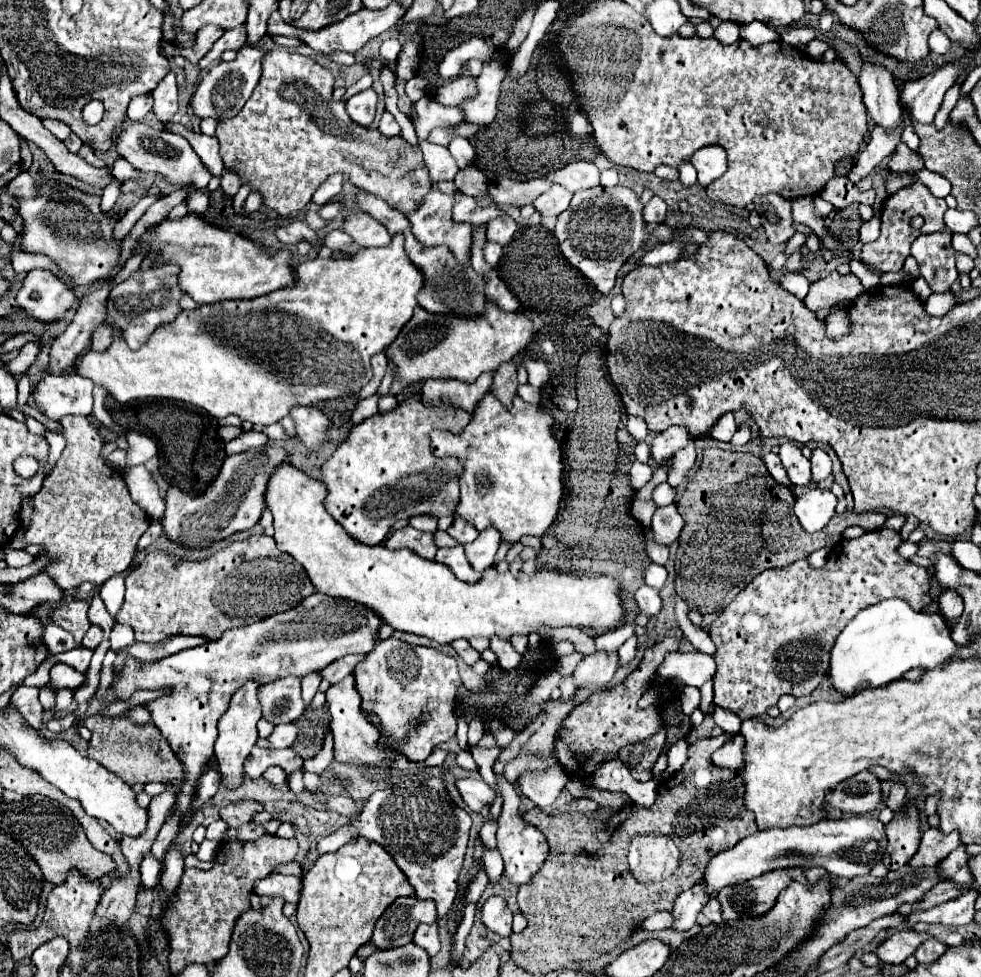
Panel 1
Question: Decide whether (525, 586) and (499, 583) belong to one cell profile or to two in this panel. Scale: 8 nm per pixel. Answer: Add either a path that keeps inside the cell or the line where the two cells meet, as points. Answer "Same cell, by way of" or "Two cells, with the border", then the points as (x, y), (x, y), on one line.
Same cell, by way of (511, 585)

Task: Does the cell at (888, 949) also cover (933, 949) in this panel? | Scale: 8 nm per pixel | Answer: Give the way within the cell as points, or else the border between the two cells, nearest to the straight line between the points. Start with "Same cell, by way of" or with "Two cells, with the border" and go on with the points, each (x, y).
Two cells, with the border (914, 954), (914, 951), (920, 946), (920, 943), (923, 943), (926, 939), (931, 938)

